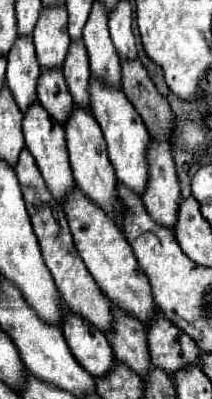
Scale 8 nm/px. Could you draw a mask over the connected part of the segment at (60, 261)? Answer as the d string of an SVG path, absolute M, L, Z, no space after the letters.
M22 150L22 154L20 154L20 160L16 164L16 176L18 176L20 184L22 184L26 210L30 214L34 234L38 236L38 242L42 246L42 256L46 260L48 270L52 272L52 278L54 278L54 282L56 282L56 286L60 290L60 296L62 296L64 304L74 314L86 318L86 322L92 322L100 332L110 334L112 332L112 320L114 320L110 300L104 296L104 292L100 290L100 286L96 284L92 274L88 272L84 260L78 256L78 250L74 248L74 242L72 242L72 234L68 230L66 214L60 208L60 204L54 202L54 198L46 190L44 178L42 178L38 166L36 166L36 160L28 150Z

